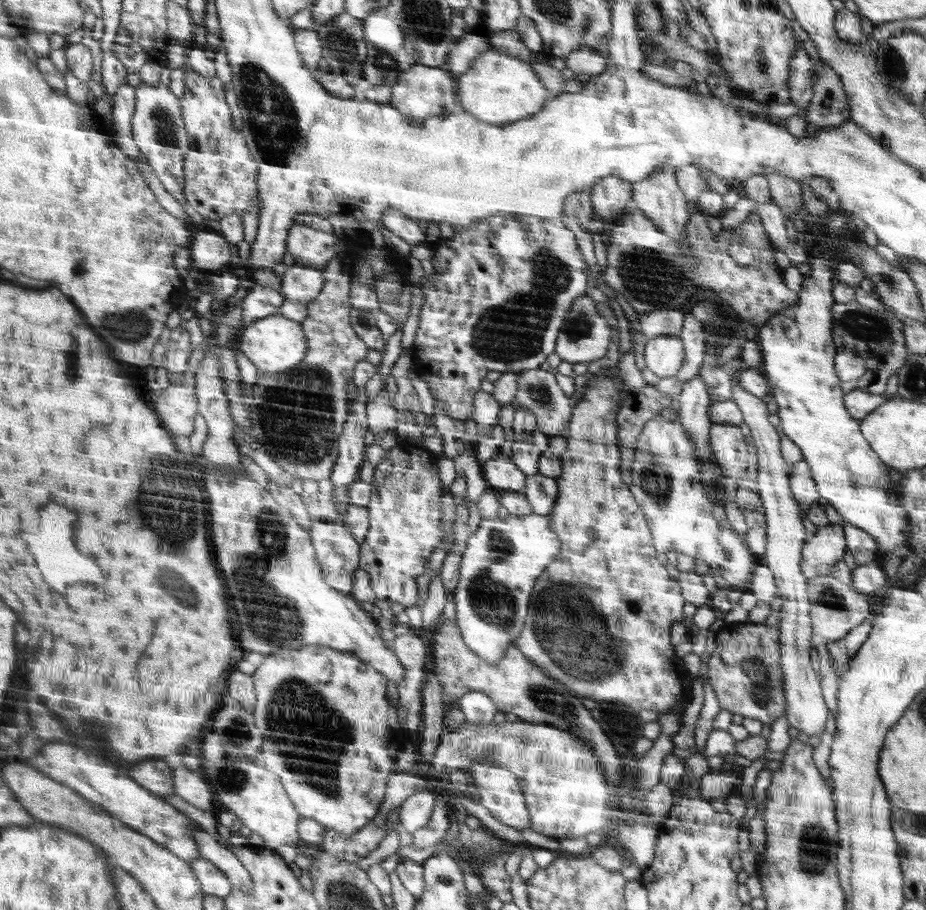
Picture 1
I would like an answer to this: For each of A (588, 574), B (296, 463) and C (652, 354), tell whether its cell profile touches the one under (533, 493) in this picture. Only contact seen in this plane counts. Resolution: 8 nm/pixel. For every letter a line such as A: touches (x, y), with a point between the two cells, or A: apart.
A: touches (556, 498)
B: apart
C: apart

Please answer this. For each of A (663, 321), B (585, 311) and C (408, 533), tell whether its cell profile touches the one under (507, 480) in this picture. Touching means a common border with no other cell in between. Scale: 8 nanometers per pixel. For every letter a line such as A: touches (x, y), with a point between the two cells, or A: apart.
A: apart
B: apart
C: apart

